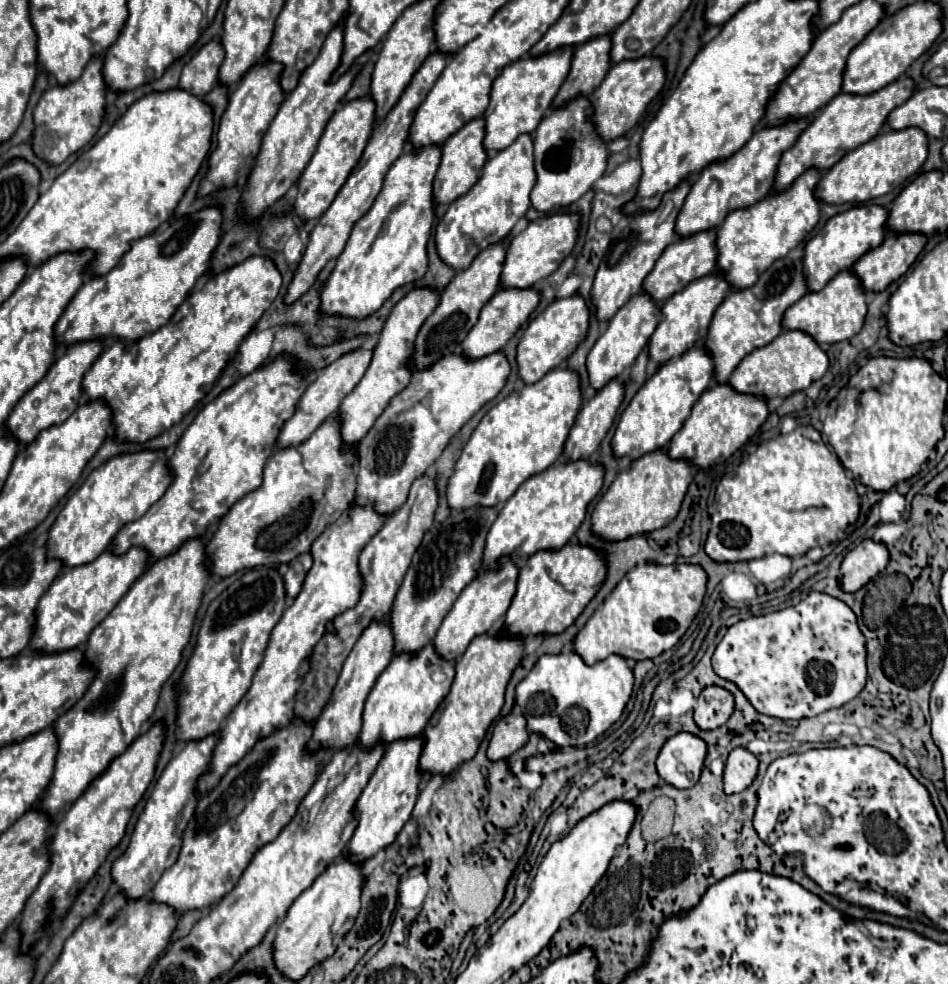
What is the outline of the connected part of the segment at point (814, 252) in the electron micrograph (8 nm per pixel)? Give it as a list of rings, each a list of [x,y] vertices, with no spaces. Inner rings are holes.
[[[866,204],[866,206],[854,206],[846,212],[840,212],[832,216],[826,226],[806,244],[804,250],[804,272],[808,290],[820,290],[832,280],[838,272],[850,270],[860,256],[870,252],[872,248],[880,246],[888,234],[888,210],[878,204]]]

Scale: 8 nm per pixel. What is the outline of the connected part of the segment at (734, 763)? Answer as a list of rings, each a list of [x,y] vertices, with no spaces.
[[[734,748],[724,768],[724,792],[736,794],[746,790],[758,774],[758,758],[746,748]]]

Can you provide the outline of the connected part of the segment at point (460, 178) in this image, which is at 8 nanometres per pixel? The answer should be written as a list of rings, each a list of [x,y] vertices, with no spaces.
[[[474,118],[468,124],[464,124],[458,132],[454,132],[444,144],[442,144],[442,162],[434,180],[434,202],[436,204],[450,204],[480,180],[480,172],[488,160],[486,148],[484,148],[484,118]]]

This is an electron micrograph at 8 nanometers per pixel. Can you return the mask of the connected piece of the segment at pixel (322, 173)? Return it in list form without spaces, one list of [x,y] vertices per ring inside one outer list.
[[[362,96],[344,102],[344,106],[340,106],[334,112],[312,160],[308,162],[298,180],[298,196],[294,202],[296,216],[300,216],[302,220],[314,220],[328,210],[338,190],[342,188],[344,180],[356,166],[356,160],[360,160],[360,152],[364,152],[364,144],[368,144],[368,136],[372,134],[374,122],[376,122],[376,102],[372,100],[372,96]]]

